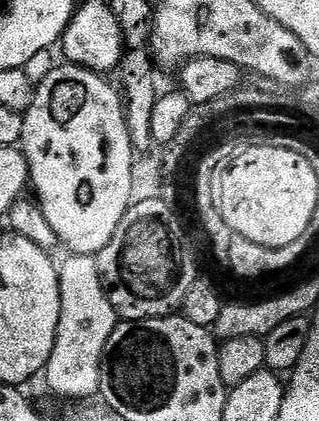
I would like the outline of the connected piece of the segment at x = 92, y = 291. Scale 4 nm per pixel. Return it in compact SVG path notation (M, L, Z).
M74 253L66 258L59 265L59 327L55 335L55 347L51 347L51 355L43 370L43 378L46 387L61 397L96 398L101 392L103 347L107 347L107 339L111 339L119 318L99 279L96 256Z

